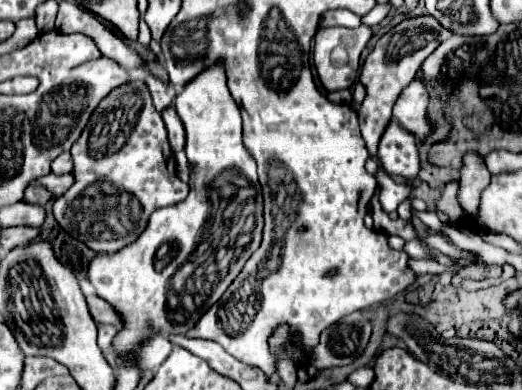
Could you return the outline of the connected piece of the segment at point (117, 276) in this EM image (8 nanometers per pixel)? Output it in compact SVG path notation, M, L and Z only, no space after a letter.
M214 65L214 67L210 67L208 71L202 71L202 73L200 73L200 75L196 77L196 79L192 79L192 81L190 81L190 83L188 83L188 85L184 87L184 91L182 91L182 93L180 93L180 95L176 97L176 101L174 101L174 107L176 107L176 111L178 111L178 115L180 115L180 119L182 119L182 123L184 123L184 129L186 129L186 157L188 157L188 161L192 163L192 175L190 175L190 181L188 181L188 185L190 185L190 195L188 195L188 199L186 199L186 201L182 201L182 203L178 203L178 205L174 205L174 207L166 207L166 209L158 209L158 211L154 211L154 213L150 215L150 221L148 221L148 227L144 229L144 233L142 233L142 235L140 235L140 237L138 237L138 239L136 239L134 243L130 243L130 245L126 245L124 249L120 249L120 251L116 251L116 253L104 253L104 255L96 255L96 257L94 257L92 261L90 261L90 267L88 267L88 279L90 279L90 283L92 283L94 287L96 287L96 291L98 291L98 295L100 295L102 299L106 299L108 303L112 303L112 305L116 307L116 311L118 311L118 313L120 313L120 315L124 317L124 329L122 329L122 331L120 331L120 333L116 335L116 339L114 339L114 349L116 349L116 353L118 353L118 359L132 359L132 357L126 357L126 355L132 355L132 351L134 351L134 349L138 347L138 345L136 345L136 343L132 343L132 341L144 341L144 339L146 339L148 335L152 335L152 333L168 333L168 335L170 335L170 333L180 333L180 335L184 335L184 333L186 333L188 329L192 329L192 327L194 327L194 325L198 323L198 319L196 319L196 307L184 307L184 305L180 305L180 301L178 301L178 297L176 297L176 293L166 293L166 289L170 289L170 277L174 277L174 273L176 273L176 271L178 271L178 269L180 269L180 267L182 267L182 265L184 265L184 263L188 261L188 257L190 257L190 253L194 253L194 249L196 249L196 241L198 241L198 237L202 235L202 227L204 227L204 223L206 223L206 221L208 221L208 217L210 217L210 211L212 211L212 203L210 203L210 185L212 185L212 181L214 181L214 179L216 179L216 177L218 177L218 175L220 175L222 171L226 171L226 169L232 169L232 167L236 167L236 169L238 169L238 171L240 171L242 175L246 175L246 179L248 179L248 181L252 183L252 186L257 190L256 196L254 198L255 203L256 203L256 197L258 197L258 205L260 205L260 208L263 208L263 194L258 180L258 175L256 175L256 163L254 163L254 159L250 157L250 153L248 153L248 149L244 149L244 143L242 143L242 117L240 117L240 107L236 105L236 101L232 99L232 95L230 95L230 91L228 91L228 87L226 87L226 75L224 75L224 69L222 69L222 67L218 67L218 65Z

